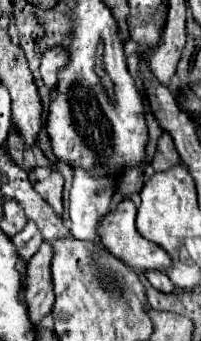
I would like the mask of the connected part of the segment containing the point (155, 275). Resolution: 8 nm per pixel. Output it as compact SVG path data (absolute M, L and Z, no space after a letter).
M146 271L144 275L152 283L152 287L156 287L158 291L162 291L162 293L172 293L174 291L174 285L164 271Z

